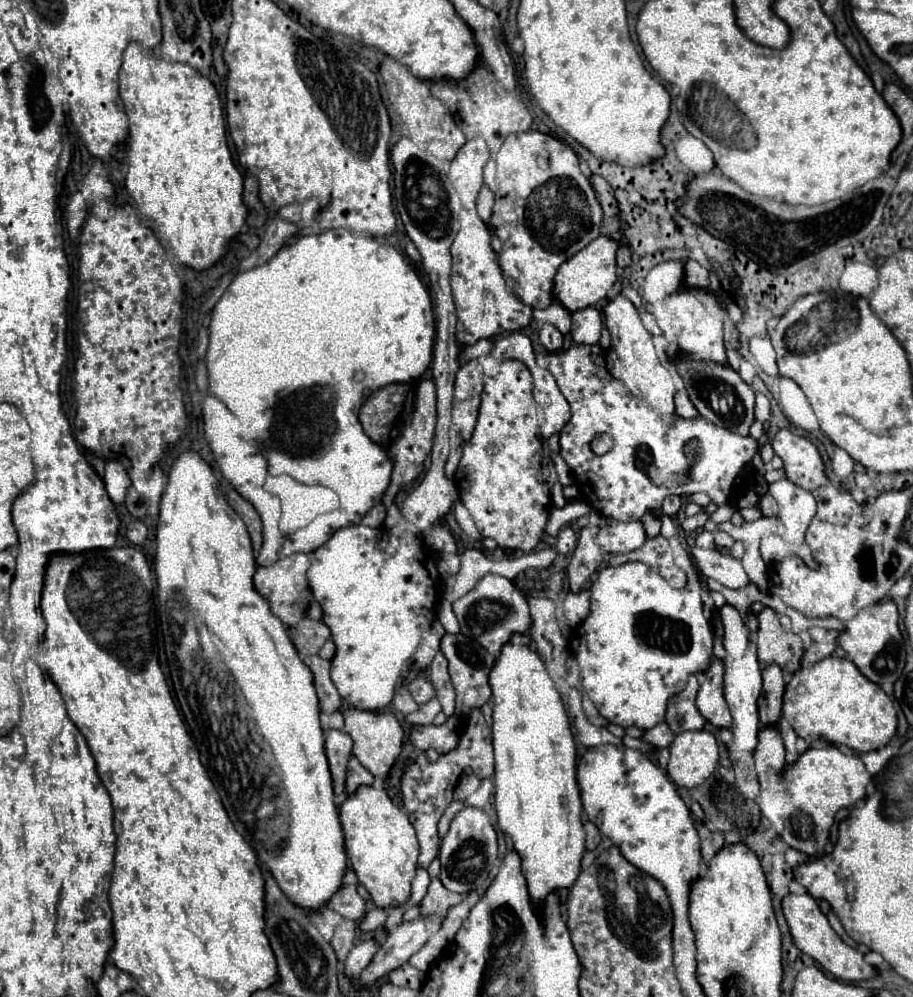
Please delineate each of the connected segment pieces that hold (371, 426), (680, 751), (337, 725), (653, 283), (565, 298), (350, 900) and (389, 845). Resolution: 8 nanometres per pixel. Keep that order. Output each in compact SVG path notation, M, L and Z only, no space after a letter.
M396 383L368 395L360 409L360 423L374 443L388 447L398 437L406 415L414 409L414 391L414 383Z
M682 731L674 737L670 747L670 763L666 767L670 779L678 787L698 787L704 783L718 765L718 741L712 733Z
M334 711L332 715L328 713L320 713L320 721L322 721L322 729L328 731L328 729L342 729L344 727L344 717L342 717L342 711Z
M666 261L650 269L644 279L642 295L672 295L682 287L682 261Z
M598 235L596 239L592 239L592 243L588 243L588 247L584 247L580 253L576 253L572 259L564 261L560 265L560 271L556 273L556 283L552 287L552 297L558 299L562 303L562 307L566 307L568 311L576 311L580 307L588 307L588 305L596 305L598 301L602 301L608 291L612 289L612 285L616 283L616 249L618 249L618 241L614 241L608 235Z
M342 885L340 891L336 891L332 899L328 899L326 907L338 911L344 919L352 919L352 921L358 921L366 911L366 903L358 895L356 885Z
M358 787L340 807L344 845L358 881L368 889L372 903L382 909L404 905L410 899L410 885L416 873L418 839L404 809L396 807L384 789Z

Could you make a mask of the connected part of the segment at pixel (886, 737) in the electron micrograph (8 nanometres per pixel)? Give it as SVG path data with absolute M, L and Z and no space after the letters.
M830 655L814 665L800 667L784 691L782 717L802 739L812 743L822 737L834 745L846 745L856 753L884 747L896 734L897 713L892 699L866 679L848 657Z

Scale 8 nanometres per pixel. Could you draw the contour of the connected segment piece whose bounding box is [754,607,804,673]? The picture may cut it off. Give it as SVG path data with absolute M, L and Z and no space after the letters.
M766 607L758 613L758 631L754 635L754 643L758 647L758 659L764 665L776 663L784 671L794 673L800 667L800 659L804 655L802 641L786 641L786 633L778 621L774 609Z

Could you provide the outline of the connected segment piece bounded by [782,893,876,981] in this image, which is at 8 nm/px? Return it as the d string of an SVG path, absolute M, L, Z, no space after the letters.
M788 893L784 899L782 899L782 911L784 911L784 917L786 917L786 923L790 927L790 935L792 935L792 941L794 945L810 955L814 961L818 961L828 973L832 973L836 979L842 979L842 981L862 981L862 979L870 979L876 975L874 967L870 967L866 961L864 961L864 955L856 949L852 949L850 945L846 945L836 933L834 929L830 927L826 915L820 911L818 907L818 901L810 895L810 893L802 893L802 895L796 895L796 893Z

